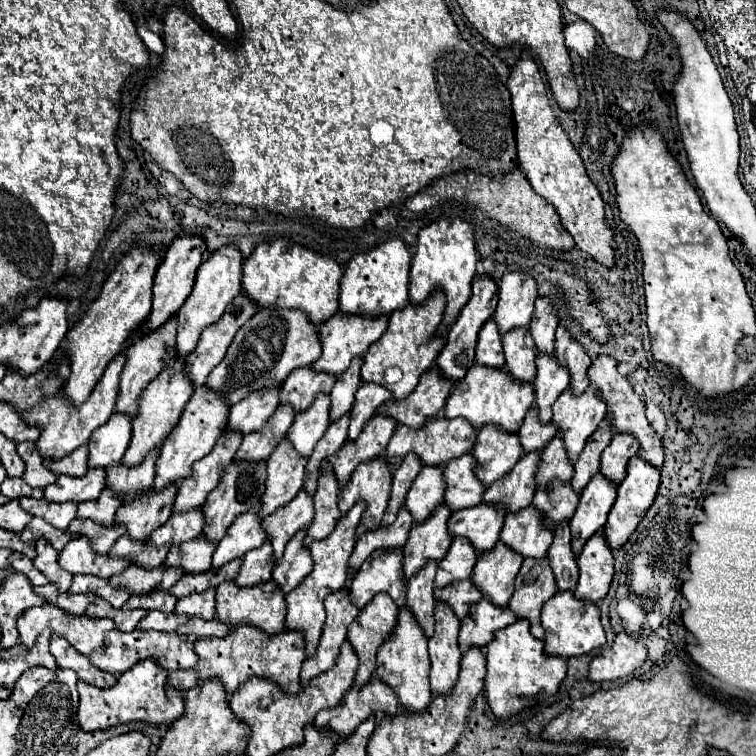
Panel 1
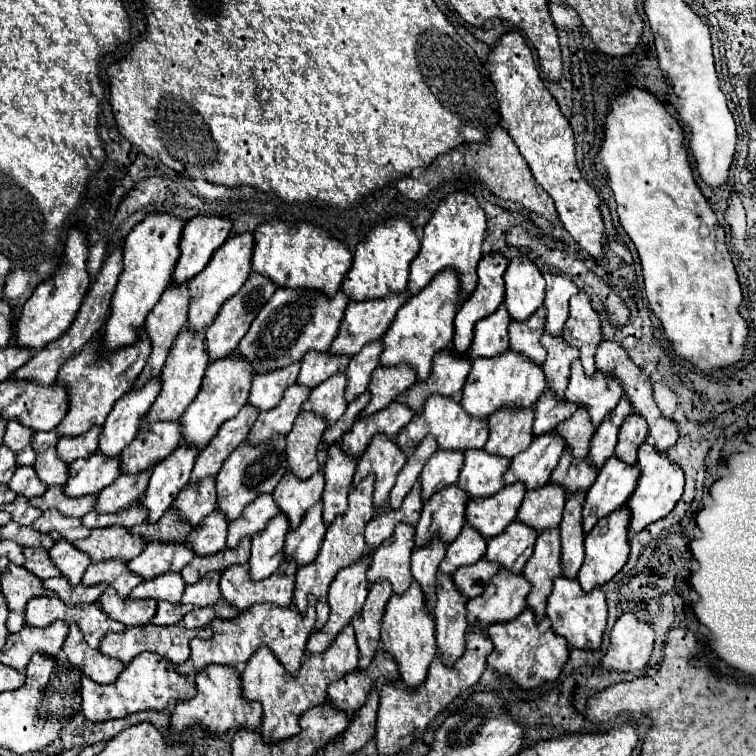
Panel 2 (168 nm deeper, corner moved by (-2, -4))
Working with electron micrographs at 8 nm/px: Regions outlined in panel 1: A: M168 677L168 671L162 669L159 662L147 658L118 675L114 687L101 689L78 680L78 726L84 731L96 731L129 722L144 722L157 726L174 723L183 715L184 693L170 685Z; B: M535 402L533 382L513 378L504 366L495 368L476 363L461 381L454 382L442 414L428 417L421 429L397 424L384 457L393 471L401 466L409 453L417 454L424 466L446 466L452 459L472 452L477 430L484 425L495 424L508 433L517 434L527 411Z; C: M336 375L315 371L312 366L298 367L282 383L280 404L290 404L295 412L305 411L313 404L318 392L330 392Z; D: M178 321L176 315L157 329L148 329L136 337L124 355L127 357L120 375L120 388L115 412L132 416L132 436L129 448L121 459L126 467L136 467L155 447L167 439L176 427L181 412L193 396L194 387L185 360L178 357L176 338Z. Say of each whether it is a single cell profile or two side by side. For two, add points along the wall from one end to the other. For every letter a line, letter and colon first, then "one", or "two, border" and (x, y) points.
A: one
B: two, border (441, 415), (449, 418), (460, 416), (468, 420), (477, 429)
C: one
D: two, border (178, 358), (167, 364), (139, 393), (137, 410), (132, 416)

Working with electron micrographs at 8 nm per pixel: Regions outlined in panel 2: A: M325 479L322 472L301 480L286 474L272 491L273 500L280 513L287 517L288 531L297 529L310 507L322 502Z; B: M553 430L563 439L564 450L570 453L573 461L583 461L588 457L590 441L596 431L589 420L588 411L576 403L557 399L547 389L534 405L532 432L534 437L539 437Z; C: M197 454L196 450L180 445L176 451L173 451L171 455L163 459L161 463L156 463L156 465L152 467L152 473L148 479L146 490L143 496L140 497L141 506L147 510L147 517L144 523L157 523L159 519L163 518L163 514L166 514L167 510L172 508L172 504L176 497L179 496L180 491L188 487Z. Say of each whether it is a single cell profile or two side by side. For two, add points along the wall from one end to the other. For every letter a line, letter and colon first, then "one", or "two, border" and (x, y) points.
A: one
B: two, border (578, 407), (568, 418), (553, 429)
C: one

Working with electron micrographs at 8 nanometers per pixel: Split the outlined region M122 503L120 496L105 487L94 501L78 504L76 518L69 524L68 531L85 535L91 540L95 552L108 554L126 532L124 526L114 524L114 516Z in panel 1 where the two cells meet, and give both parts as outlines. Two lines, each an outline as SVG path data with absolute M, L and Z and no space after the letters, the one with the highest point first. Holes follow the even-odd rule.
M105 487L94 501L78 504L76 518L91 519L101 525L109 526L114 524L114 516L122 503L120 496Z
M73 518L73 521L69 524L68 531L78 533L78 536L85 535L91 540L92 548L95 552L108 554L117 539L126 532L126 528L115 524L101 525L91 519Z

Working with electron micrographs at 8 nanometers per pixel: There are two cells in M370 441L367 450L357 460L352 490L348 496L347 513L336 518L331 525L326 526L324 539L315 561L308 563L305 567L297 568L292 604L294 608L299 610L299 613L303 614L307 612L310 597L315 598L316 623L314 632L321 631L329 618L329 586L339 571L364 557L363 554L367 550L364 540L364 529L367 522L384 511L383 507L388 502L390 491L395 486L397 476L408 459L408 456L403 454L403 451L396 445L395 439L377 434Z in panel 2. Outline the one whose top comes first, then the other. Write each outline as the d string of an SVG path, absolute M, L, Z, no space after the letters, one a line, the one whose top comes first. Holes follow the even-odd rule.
M377 434L367 450L357 460L352 488L358 487L368 475L374 477L374 514L384 511L390 491L395 486L397 476L405 465L408 456L396 445L396 440L383 434Z
M368 475L363 482L359 483L358 487L352 488L348 496L348 511L345 515L340 516L331 523L331 525L326 526L326 532L324 535L323 542L319 549L318 555L315 561L308 563L305 567L298 567L296 573L296 583L294 588L294 600L292 602L293 607L299 610L299 613L307 612L307 606L310 597L315 598L316 604L316 623L314 626L314 632L321 631L327 623L329 618L330 608L328 602L328 589L331 583L335 580L336 575L342 569L353 565L353 563L362 559L363 554L367 550L365 540L364 540L364 529L367 526L368 520L374 518L374 477Z

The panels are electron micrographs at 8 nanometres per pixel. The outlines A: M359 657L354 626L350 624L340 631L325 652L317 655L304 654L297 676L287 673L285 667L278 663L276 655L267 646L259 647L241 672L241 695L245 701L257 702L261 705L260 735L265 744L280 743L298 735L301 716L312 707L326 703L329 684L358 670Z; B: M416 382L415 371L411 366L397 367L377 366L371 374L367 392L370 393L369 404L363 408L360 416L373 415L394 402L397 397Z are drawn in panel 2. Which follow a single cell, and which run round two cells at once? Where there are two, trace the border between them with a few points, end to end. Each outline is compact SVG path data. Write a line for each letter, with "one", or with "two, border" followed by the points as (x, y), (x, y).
A: one
B: one

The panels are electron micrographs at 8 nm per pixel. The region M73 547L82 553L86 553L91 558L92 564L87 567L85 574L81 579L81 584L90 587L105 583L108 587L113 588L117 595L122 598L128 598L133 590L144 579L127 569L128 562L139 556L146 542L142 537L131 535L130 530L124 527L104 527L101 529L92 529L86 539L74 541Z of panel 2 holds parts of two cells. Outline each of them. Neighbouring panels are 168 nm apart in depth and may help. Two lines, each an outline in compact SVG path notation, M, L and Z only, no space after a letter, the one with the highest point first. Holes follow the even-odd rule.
M124 527L92 529L86 539L74 541L73 547L91 558L92 564L119 560L125 564L139 556L146 542L142 537L131 535Z
M108 560L98 564L90 564L81 579L81 584L90 587L105 583L113 588L117 595L128 598L133 590L144 579L127 569L127 564L119 560Z

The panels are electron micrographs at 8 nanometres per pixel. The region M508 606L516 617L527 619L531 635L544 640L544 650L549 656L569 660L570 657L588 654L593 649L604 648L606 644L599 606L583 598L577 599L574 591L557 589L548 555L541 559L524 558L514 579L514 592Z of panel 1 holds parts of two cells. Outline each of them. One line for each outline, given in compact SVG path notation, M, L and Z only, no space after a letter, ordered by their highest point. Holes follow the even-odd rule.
M548 555L541 559L524 558L514 579L514 592L508 606L516 617L527 619L530 633L537 639L545 638L540 618L541 609L557 590Z
M557 590L553 597L545 601L541 609L541 624L545 632L544 650L549 656L570 657L588 654L593 649L604 648L606 633L603 629L600 609L596 603L589 600L577 599L574 591Z

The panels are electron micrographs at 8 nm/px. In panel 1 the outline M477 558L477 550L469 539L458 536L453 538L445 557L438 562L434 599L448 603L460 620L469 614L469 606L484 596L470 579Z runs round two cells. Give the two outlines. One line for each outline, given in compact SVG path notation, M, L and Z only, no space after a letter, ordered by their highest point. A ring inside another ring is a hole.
M463 536L453 538L445 557L438 562L435 588L446 587L452 581L470 579L477 558L477 550L469 539Z
M471 579L452 581L446 587L434 588L434 599L448 603L460 620L469 614L469 606L483 596Z

